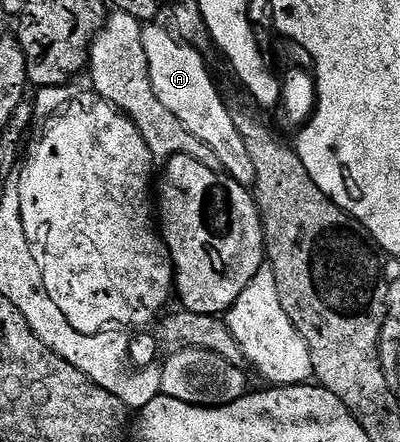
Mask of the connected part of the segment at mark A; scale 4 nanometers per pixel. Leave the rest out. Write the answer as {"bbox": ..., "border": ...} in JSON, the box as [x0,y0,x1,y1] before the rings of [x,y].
{"bbox":[141,25,255,188],"border":[[[149,25],[141,32],[143,37],[143,53],[147,55],[151,85],[155,89],[155,97],[163,101],[175,117],[203,145],[207,145],[219,157],[221,171],[239,181],[244,187],[252,188],[255,181],[255,165],[247,154],[247,145],[243,145],[243,137],[239,137],[239,129],[233,120],[234,112],[229,111],[223,96],[217,92],[213,79],[209,76],[209,67],[200,50],[181,42],[168,27]]]}

